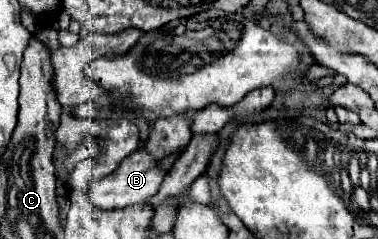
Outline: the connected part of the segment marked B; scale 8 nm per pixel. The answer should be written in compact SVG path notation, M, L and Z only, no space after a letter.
M139 148L133 154L129 154L113 174L91 184L91 204L103 210L111 210L111 208L125 208L139 202L147 202L149 198L153 198L153 194L157 194L161 180L165 180L165 172L167 170L159 168L157 158L153 158L145 148Z

